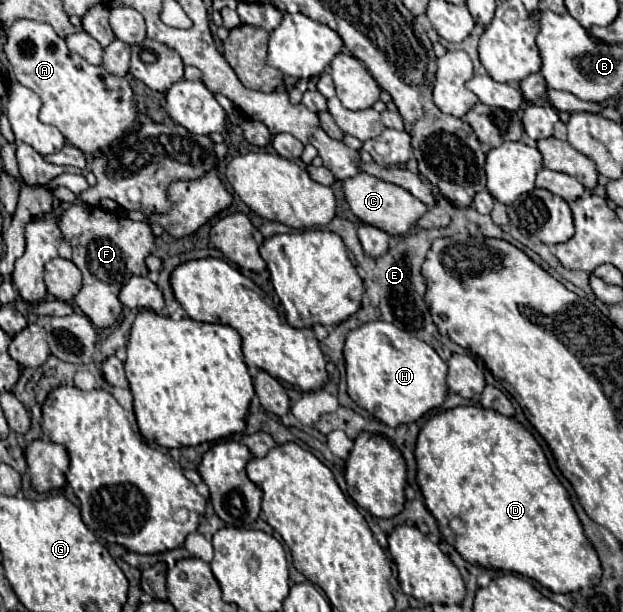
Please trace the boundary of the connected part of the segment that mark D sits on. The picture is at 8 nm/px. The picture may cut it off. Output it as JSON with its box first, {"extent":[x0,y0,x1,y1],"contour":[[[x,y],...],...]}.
{"extent":[416,406,602,592],"contour":[[[456,406],[452,410],[446,410],[446,412],[440,412],[436,416],[432,416],[420,430],[418,434],[418,442],[416,442],[416,462],[418,462],[418,486],[424,494],[424,502],[428,506],[428,510],[432,512],[432,516],[436,518],[438,522],[438,528],[442,532],[442,536],[450,542],[450,528],[448,528],[448,520],[450,518],[460,518],[464,520],[466,524],[466,534],[464,536],[456,536],[454,538],[454,548],[460,552],[460,556],[470,562],[470,564],[478,564],[478,566],[484,566],[484,568],[492,568],[492,570],[504,570],[504,572],[516,572],[516,574],[522,574],[522,576],[528,576],[536,582],[540,582],[544,588],[552,590],[552,592],[574,592],[574,590],[580,590],[580,588],[592,588],[596,586],[596,582],[600,582],[600,576],[602,576],[602,566],[600,566],[600,560],[598,560],[598,554],[594,550],[594,546],[590,544],[590,540],[586,538],[584,530],[582,530],[582,524],[574,512],[574,506],[570,502],[570,494],[568,490],[560,484],[560,480],[556,478],[556,474],[552,472],[548,460],[546,460],[546,454],[542,450],[542,446],[538,444],[538,440],[514,418],[508,418],[508,416],[502,416],[494,410],[486,410],[482,406]]]}

